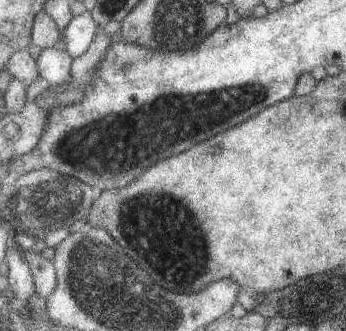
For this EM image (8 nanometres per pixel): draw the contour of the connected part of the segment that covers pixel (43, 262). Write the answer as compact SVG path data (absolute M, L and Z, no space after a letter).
M41 246L31 250L22 249L22 251L28 257L28 263L31 263L32 271L36 275L40 296L48 301L58 289L59 275L55 261L46 259L42 255Z

